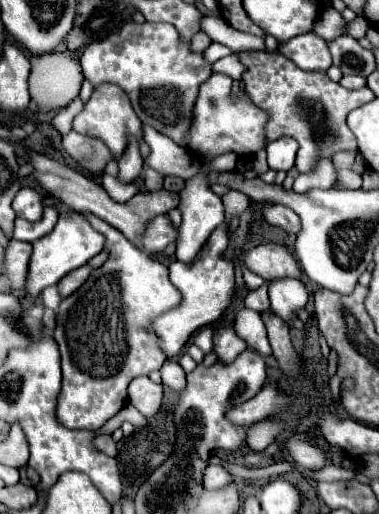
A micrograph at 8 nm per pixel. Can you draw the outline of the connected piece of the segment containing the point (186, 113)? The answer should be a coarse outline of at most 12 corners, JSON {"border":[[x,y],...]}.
{"border":[[129,21],[85,47],[83,77],[119,85],[143,125],[187,147],[211,75],[169,23]]}

